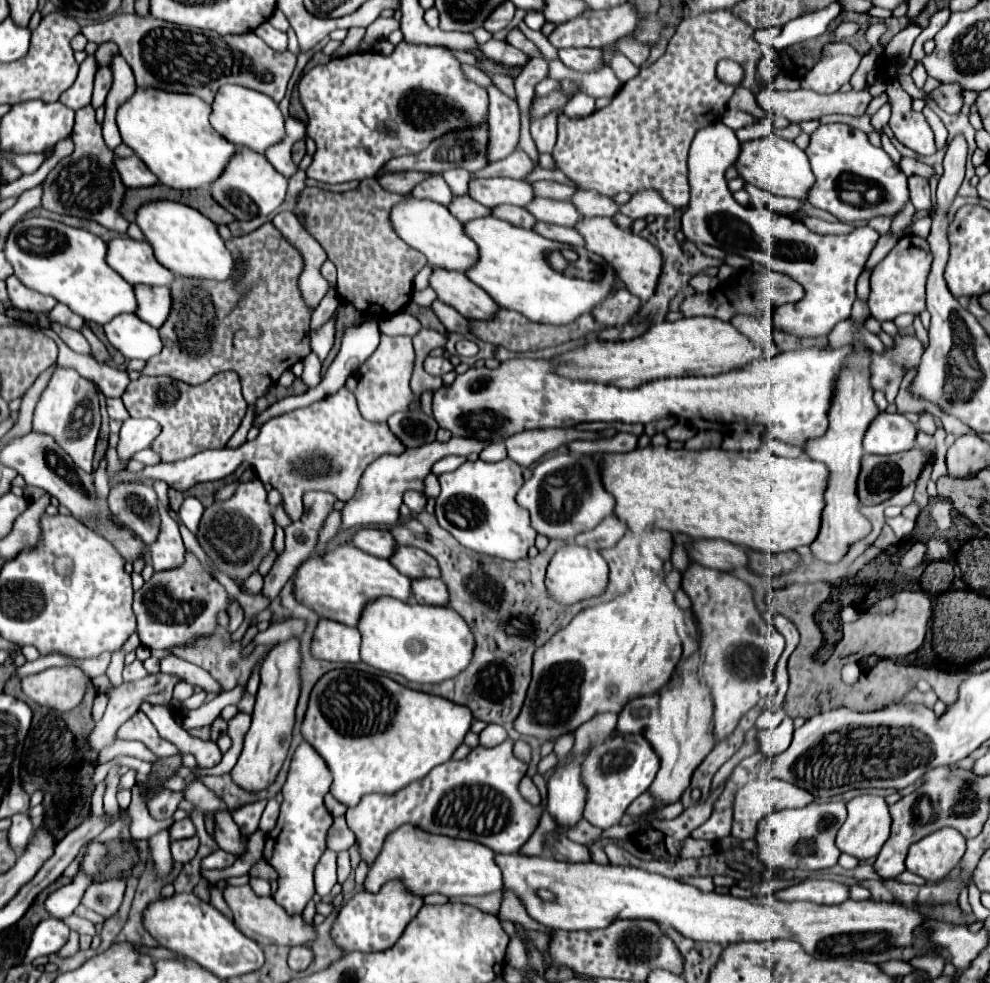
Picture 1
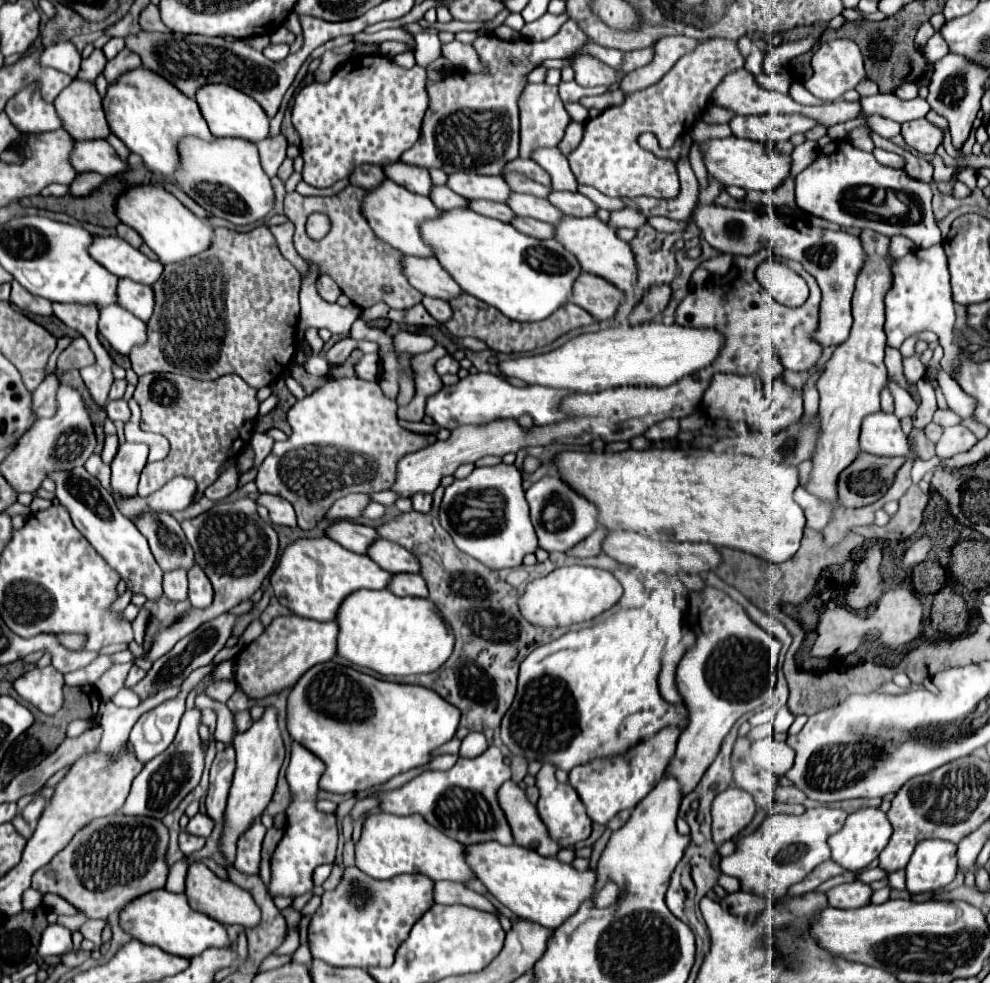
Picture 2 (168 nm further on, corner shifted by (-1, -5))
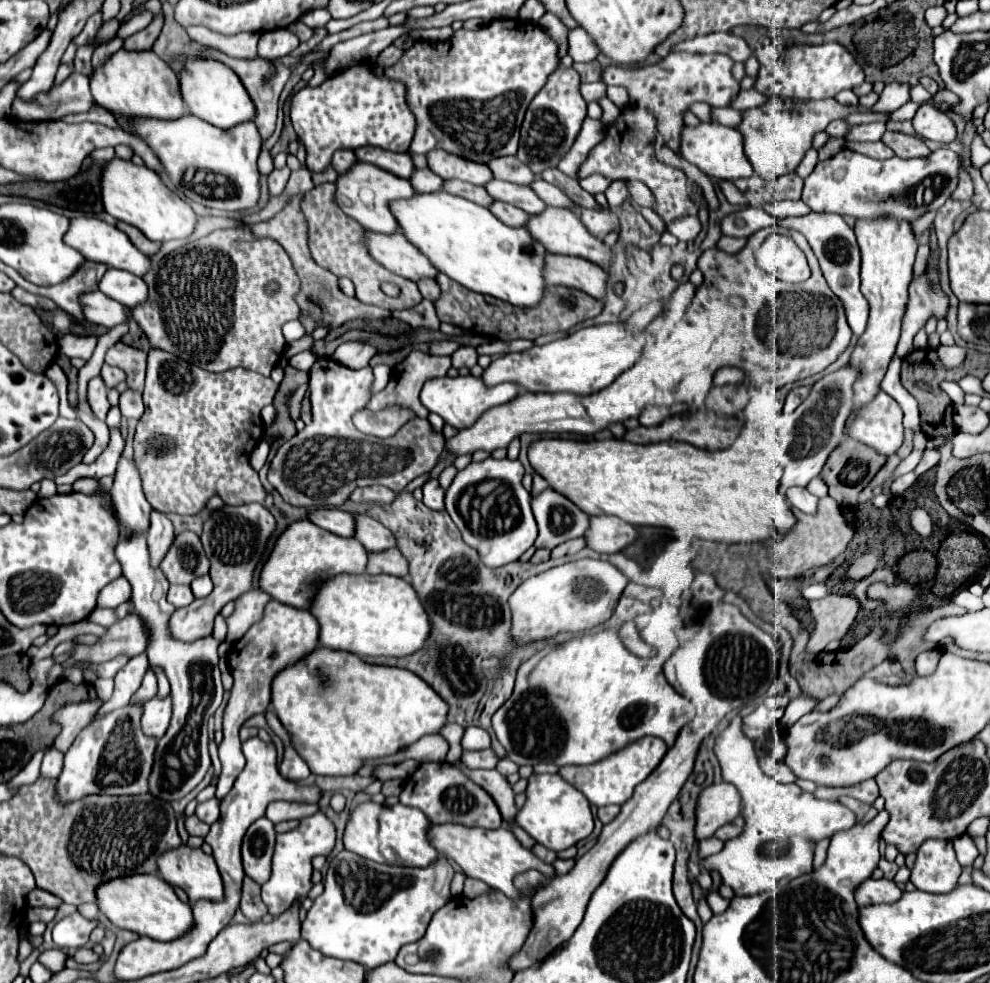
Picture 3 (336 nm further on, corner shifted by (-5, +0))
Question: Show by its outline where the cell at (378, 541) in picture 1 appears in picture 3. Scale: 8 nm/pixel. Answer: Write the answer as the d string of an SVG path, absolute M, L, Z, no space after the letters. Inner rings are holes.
M319 508L309 514L309 520L317 524L319 528L333 532L343 538L355 536L355 518L349 512L343 512L339 508Z

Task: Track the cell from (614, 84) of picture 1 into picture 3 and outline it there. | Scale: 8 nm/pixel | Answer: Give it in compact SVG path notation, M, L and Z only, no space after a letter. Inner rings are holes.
M593 82L593 84L581 84L581 96L587 100L587 102L593 102L593 100L599 100L603 94L605 94L605 90L607 90L607 86L603 84L603 82Z

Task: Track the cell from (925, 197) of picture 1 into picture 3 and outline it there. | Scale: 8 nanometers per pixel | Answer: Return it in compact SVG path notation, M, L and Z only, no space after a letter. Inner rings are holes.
M885 132L883 134L883 142L893 148L893 152L899 158L915 158L915 156L929 156L931 150L927 148L927 144L921 138L913 138L901 132Z

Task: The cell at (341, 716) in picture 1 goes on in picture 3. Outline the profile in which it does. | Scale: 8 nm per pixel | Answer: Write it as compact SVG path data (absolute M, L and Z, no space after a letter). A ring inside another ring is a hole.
M319 646L311 656L279 672L271 694L271 706L291 732L295 748L307 760L311 772L319 776L353 776L367 760L393 756L425 734L439 734L447 724L447 702L425 680L419 680L409 670L373 666L359 656L351 656L351 652L337 654L325 646Z

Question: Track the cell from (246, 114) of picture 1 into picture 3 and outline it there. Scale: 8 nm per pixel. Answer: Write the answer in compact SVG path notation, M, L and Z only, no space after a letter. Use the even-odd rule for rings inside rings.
M191 58L187 60L187 66L183 68L183 72L179 74L179 82L181 82L181 96L193 116L225 130L237 124L255 120L253 100L247 96L247 90L243 88L239 76L225 64L215 60Z

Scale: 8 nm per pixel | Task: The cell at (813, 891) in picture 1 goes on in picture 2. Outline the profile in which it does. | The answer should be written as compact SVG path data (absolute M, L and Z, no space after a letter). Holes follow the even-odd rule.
M861 881L845 883L845 885L839 885L839 887L833 887L831 891L827 891L829 905L839 907L839 909L855 909L855 907L869 905L871 895L873 895L873 889Z

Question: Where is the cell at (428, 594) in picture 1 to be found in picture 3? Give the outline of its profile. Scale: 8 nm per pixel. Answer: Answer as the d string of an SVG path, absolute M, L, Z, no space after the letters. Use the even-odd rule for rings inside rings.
M395 548L385 550L385 552L377 552L377 554L369 554L367 572L407 578L407 558Z

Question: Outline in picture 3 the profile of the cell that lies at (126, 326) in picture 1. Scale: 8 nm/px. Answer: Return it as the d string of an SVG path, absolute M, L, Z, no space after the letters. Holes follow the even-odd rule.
M91 292L83 294L81 298L83 314L89 322L105 326L105 328L115 328L131 318L131 308L115 302L113 298L105 296L103 292Z

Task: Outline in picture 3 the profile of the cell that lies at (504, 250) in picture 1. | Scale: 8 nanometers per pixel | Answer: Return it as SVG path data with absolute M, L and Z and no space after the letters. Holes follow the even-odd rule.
M449 192L417 194L411 200L391 204L405 238L415 244L433 266L465 288L489 294L519 308L535 308L547 290L547 248L531 238L527 228L511 228L493 216L489 208L473 204Z

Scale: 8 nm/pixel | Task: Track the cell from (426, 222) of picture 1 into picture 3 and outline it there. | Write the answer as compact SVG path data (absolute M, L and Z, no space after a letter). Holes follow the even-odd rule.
M357 162L347 174L339 176L337 180L337 204L341 206L341 210L355 218L359 224L363 224L367 230L371 232L379 232L379 234L395 234L401 232L399 222L395 220L389 204L393 200L409 200L413 198L417 192L415 188L411 188L409 180L403 180L383 168L377 168L373 164L367 162Z

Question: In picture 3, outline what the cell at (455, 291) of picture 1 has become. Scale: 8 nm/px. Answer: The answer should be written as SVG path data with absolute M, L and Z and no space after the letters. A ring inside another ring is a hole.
M367 232L367 248L371 256L393 274L413 282L419 282L421 278L437 278L437 268L433 268L431 260L427 260L423 252L417 252L419 248L401 234L385 236Z

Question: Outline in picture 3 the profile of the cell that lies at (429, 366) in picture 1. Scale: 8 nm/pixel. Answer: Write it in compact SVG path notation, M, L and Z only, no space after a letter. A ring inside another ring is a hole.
M461 346L451 354L451 360L453 360L453 368L461 368L461 366L473 368L477 364L477 352L471 346Z

